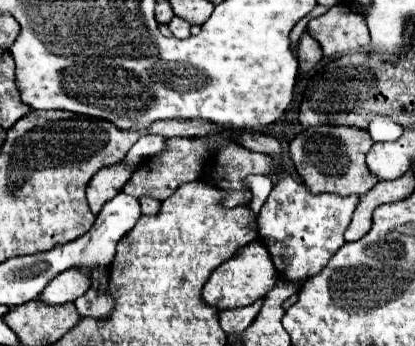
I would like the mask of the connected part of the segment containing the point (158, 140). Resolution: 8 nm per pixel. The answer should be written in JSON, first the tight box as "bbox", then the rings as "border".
{"bbox":[121,134,167,172],"border":[[[143,134],[141,140],[137,140],[133,144],[133,148],[127,152],[127,158],[123,158],[121,162],[131,168],[131,172],[137,172],[139,164],[147,158],[147,156],[157,156],[159,152],[163,152],[163,148],[167,148],[167,138],[159,136],[159,134]]]}

